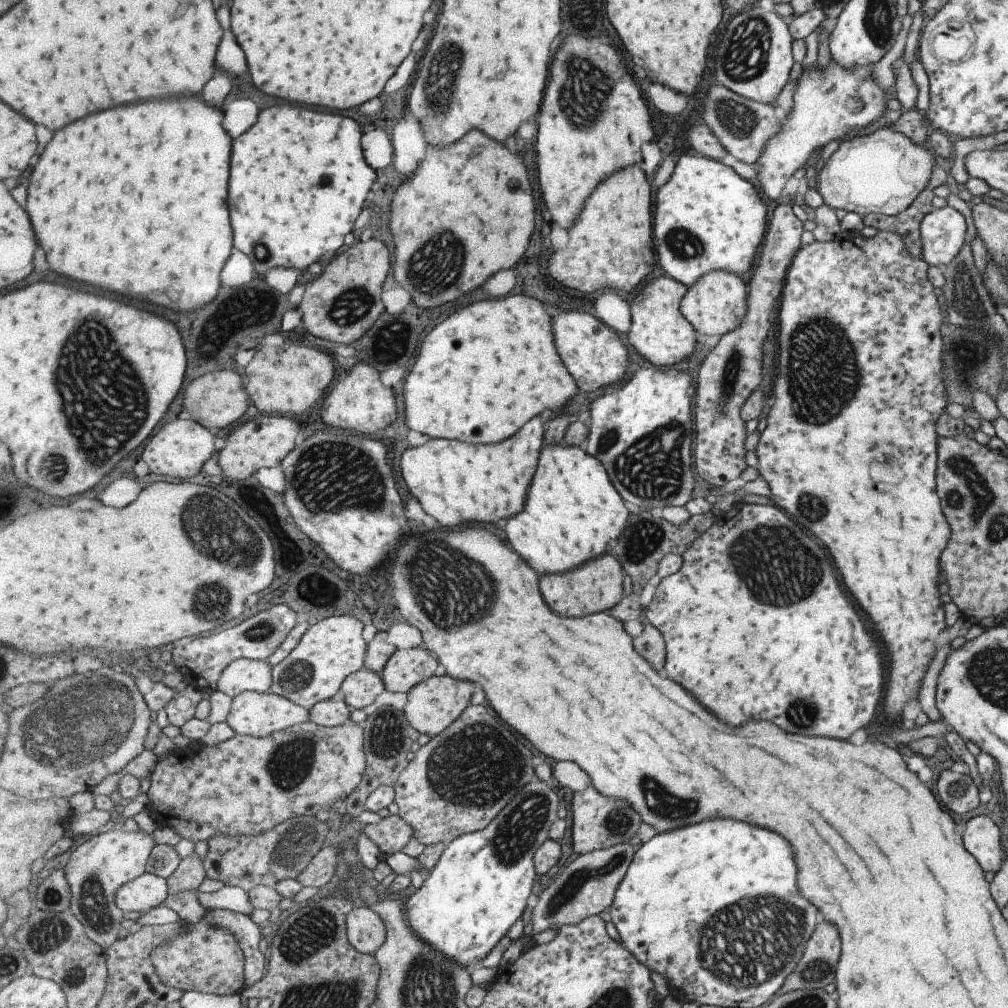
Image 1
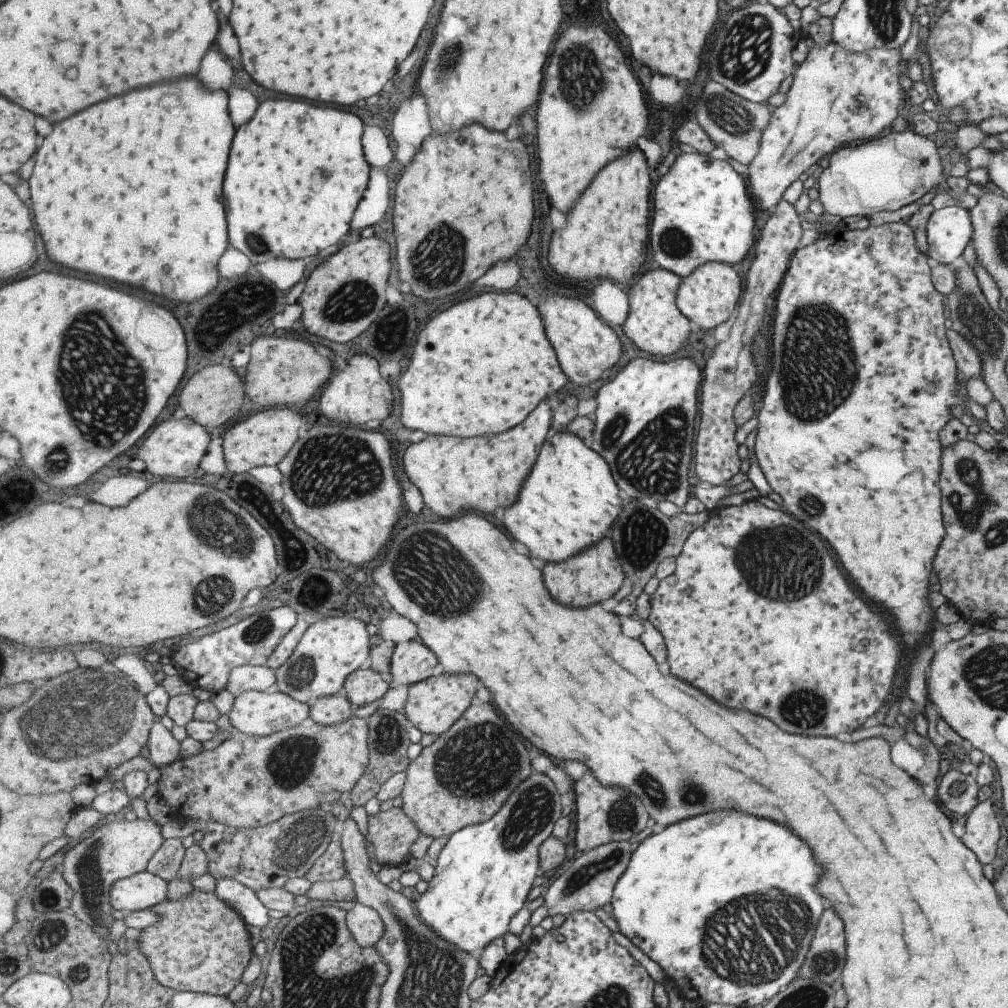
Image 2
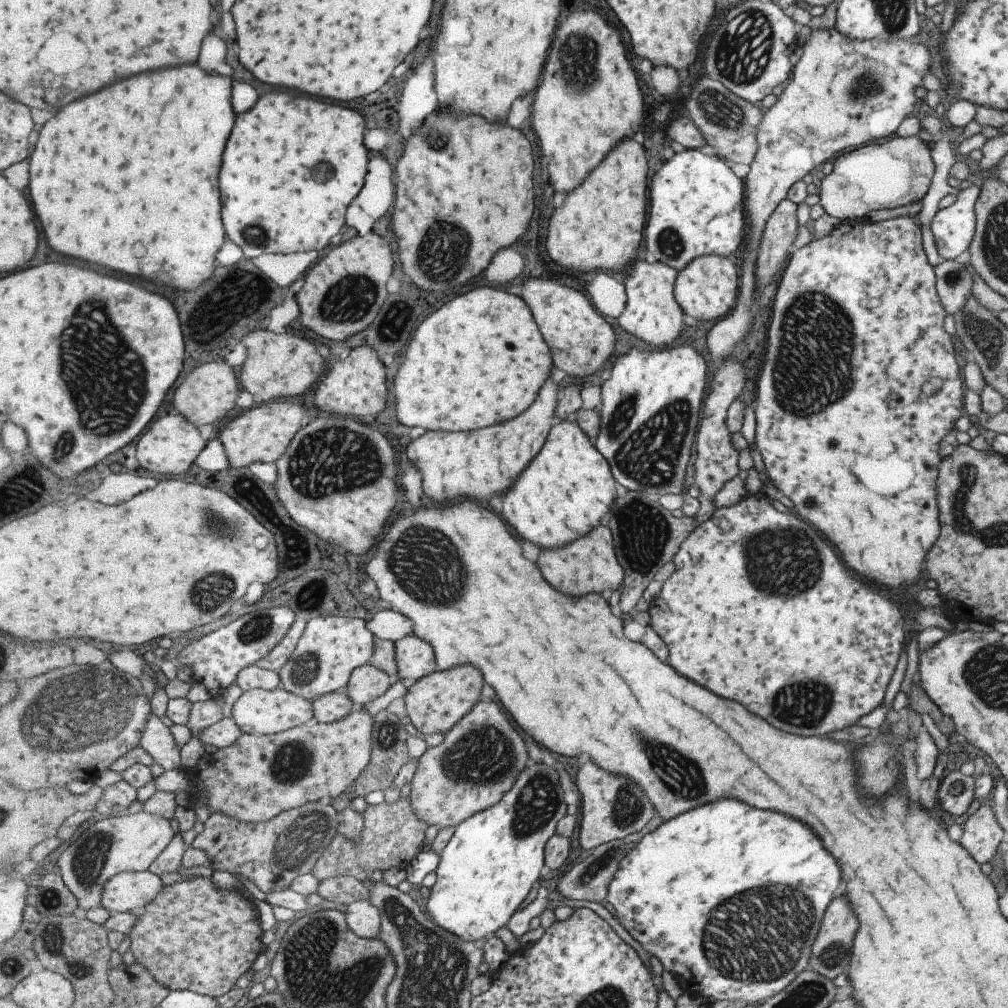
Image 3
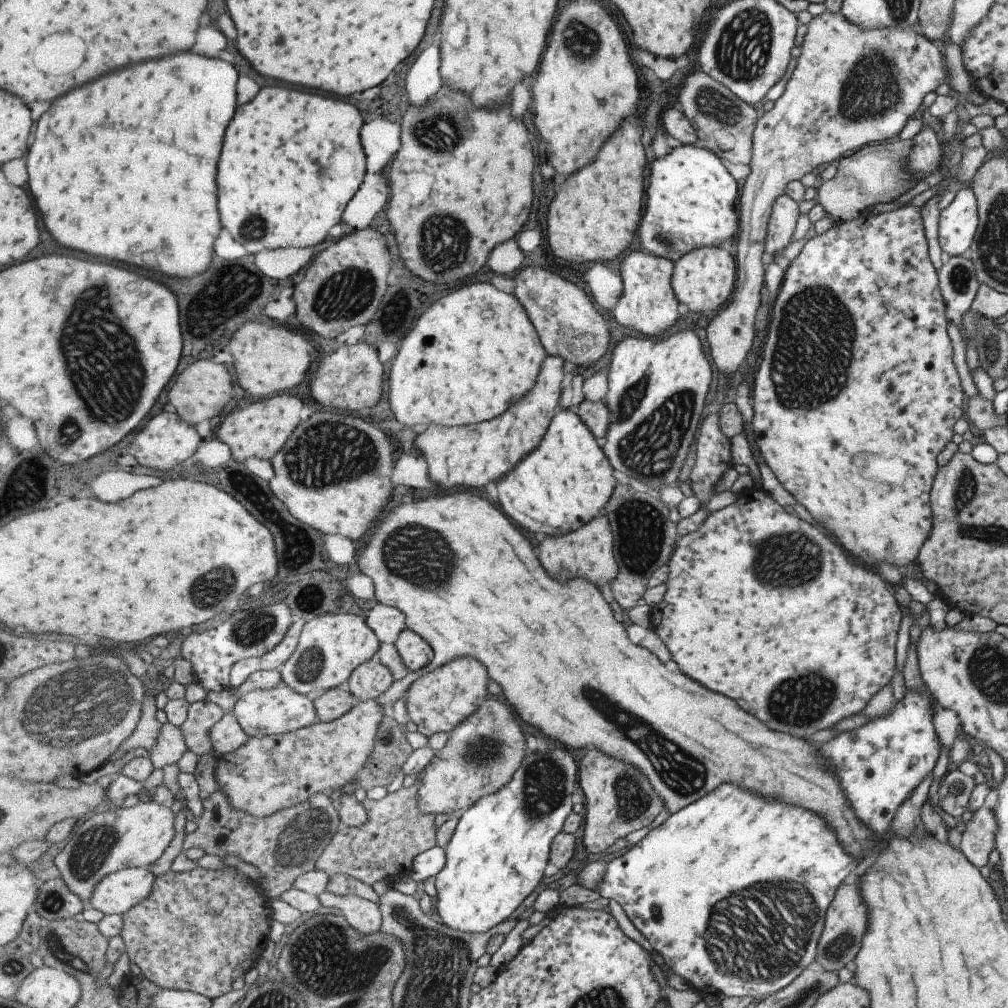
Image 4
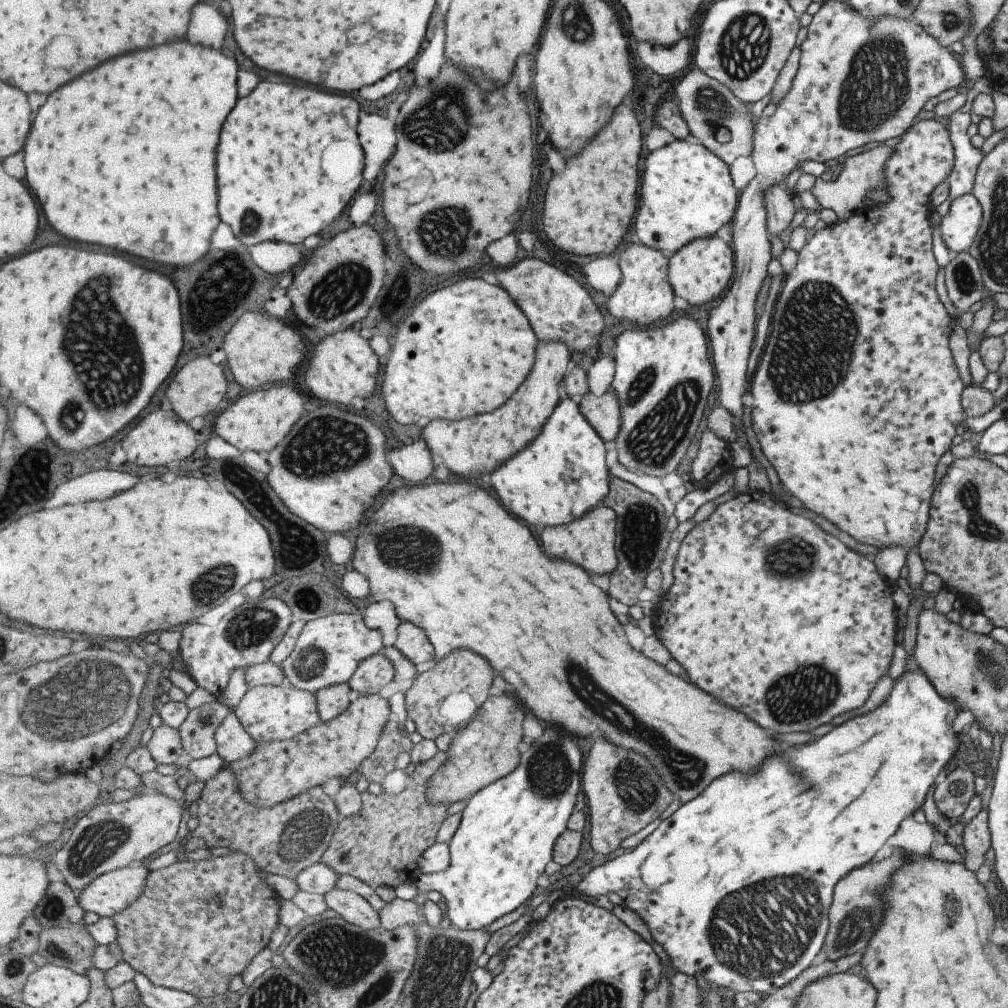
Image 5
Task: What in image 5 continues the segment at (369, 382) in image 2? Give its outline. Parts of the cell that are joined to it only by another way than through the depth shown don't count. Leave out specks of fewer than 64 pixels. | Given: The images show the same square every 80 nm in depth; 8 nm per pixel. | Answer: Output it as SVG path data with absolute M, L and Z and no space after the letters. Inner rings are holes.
M348 329L334 335L321 336L321 340L313 346L306 372L307 386L317 397L337 404L355 404L357 400L371 398L375 394L381 362L367 339L361 333Z

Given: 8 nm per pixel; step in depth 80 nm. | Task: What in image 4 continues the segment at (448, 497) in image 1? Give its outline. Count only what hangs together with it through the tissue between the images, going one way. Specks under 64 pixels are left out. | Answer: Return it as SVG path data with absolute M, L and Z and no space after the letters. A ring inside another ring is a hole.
M549 357L544 362L536 388L523 401L513 404L507 413L492 421L462 427L431 425L415 438L415 446L429 462L429 478L443 490L473 486L483 490L487 484L506 478L528 454L540 446L552 425L553 417L560 409L560 400L566 385L563 373L565 361L561 357Z

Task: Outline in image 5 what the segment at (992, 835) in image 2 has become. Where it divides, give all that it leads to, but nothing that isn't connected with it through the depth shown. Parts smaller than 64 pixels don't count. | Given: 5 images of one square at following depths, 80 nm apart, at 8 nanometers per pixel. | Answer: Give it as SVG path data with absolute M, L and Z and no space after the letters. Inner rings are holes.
M984 807L962 828L963 865L974 873L984 864L985 852L990 847L987 819L988 814Z

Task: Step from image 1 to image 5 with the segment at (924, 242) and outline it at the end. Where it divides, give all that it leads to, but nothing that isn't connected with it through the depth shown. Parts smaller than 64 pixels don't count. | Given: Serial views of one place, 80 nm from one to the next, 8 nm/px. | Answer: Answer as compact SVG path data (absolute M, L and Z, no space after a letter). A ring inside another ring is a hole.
M970 192L954 198L947 213L940 218L939 234L950 254L967 250L975 240L982 210Z

